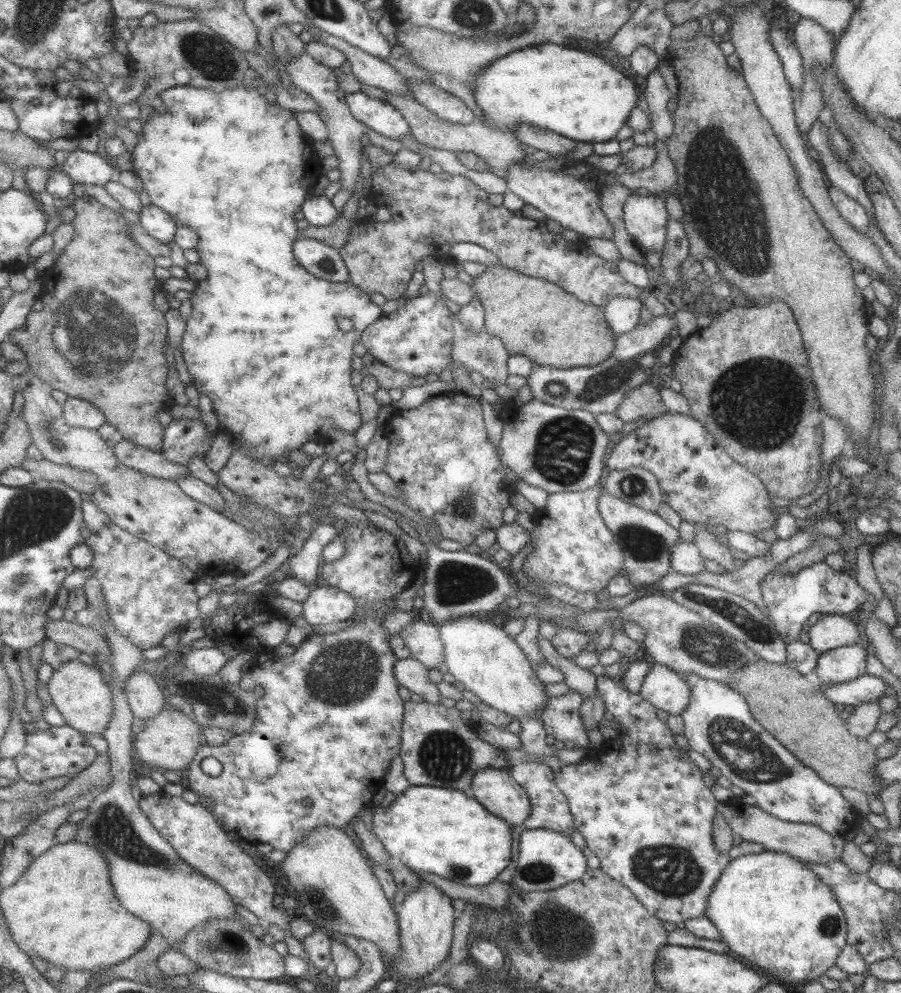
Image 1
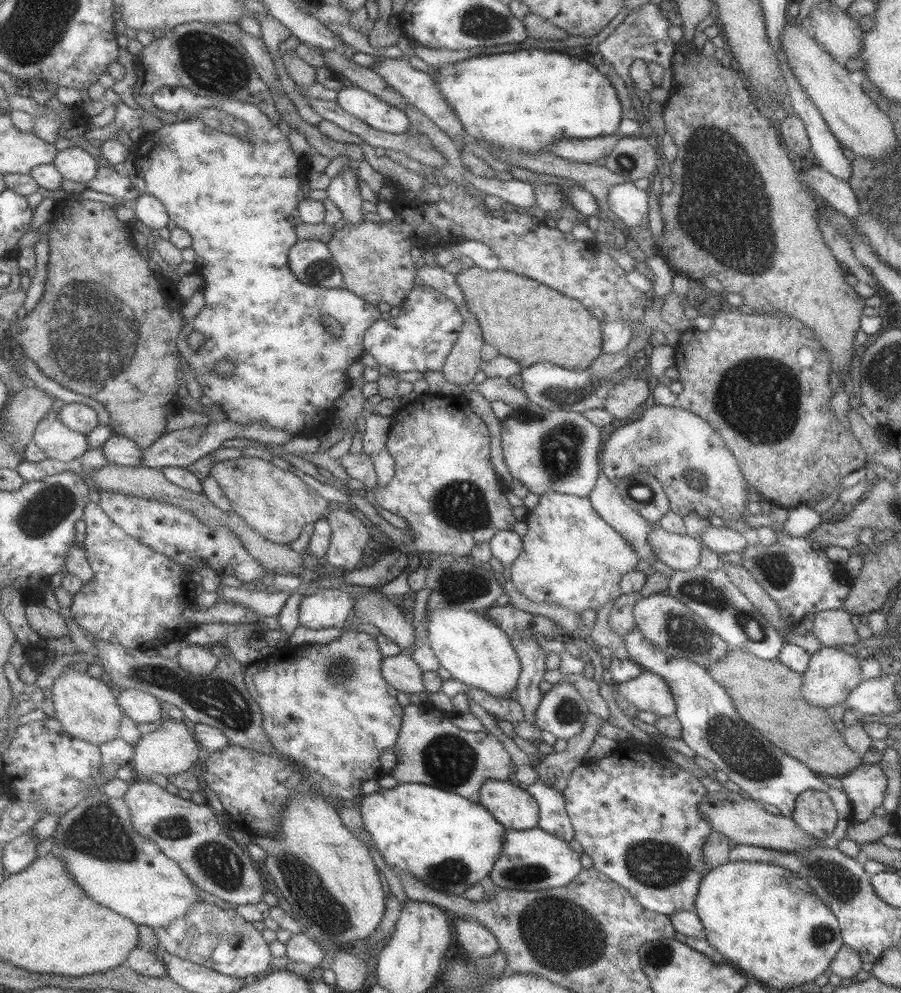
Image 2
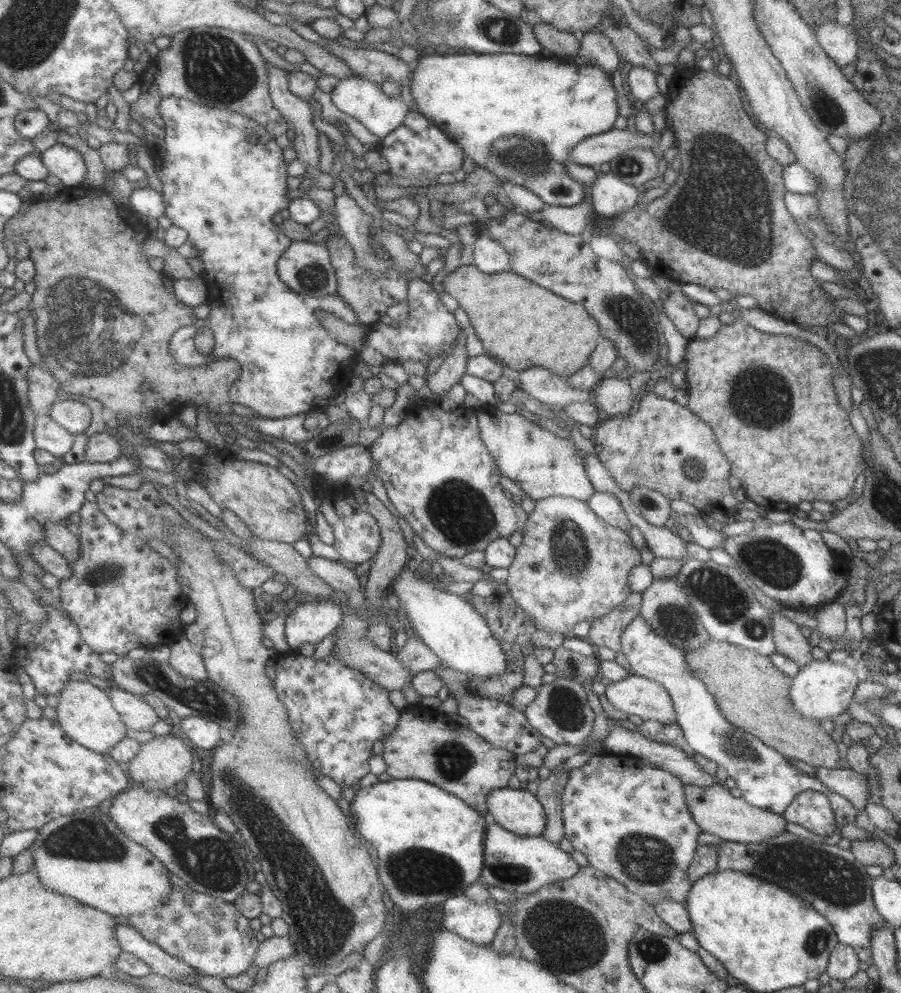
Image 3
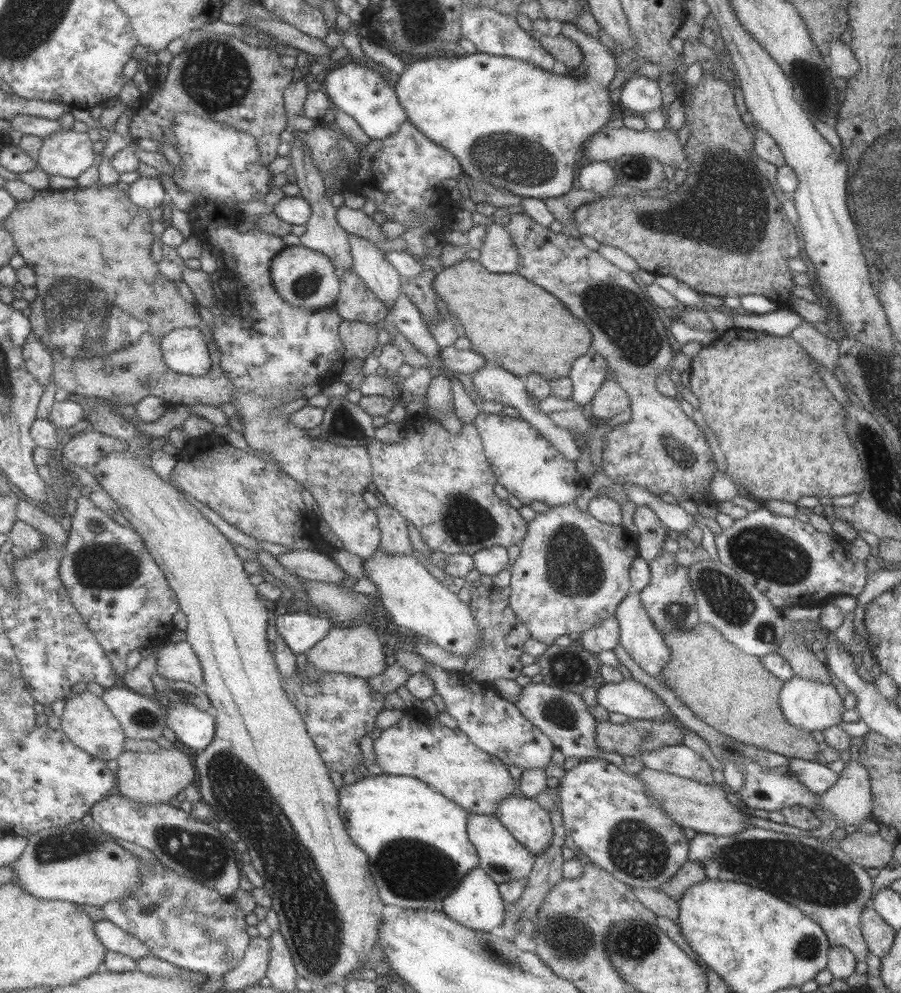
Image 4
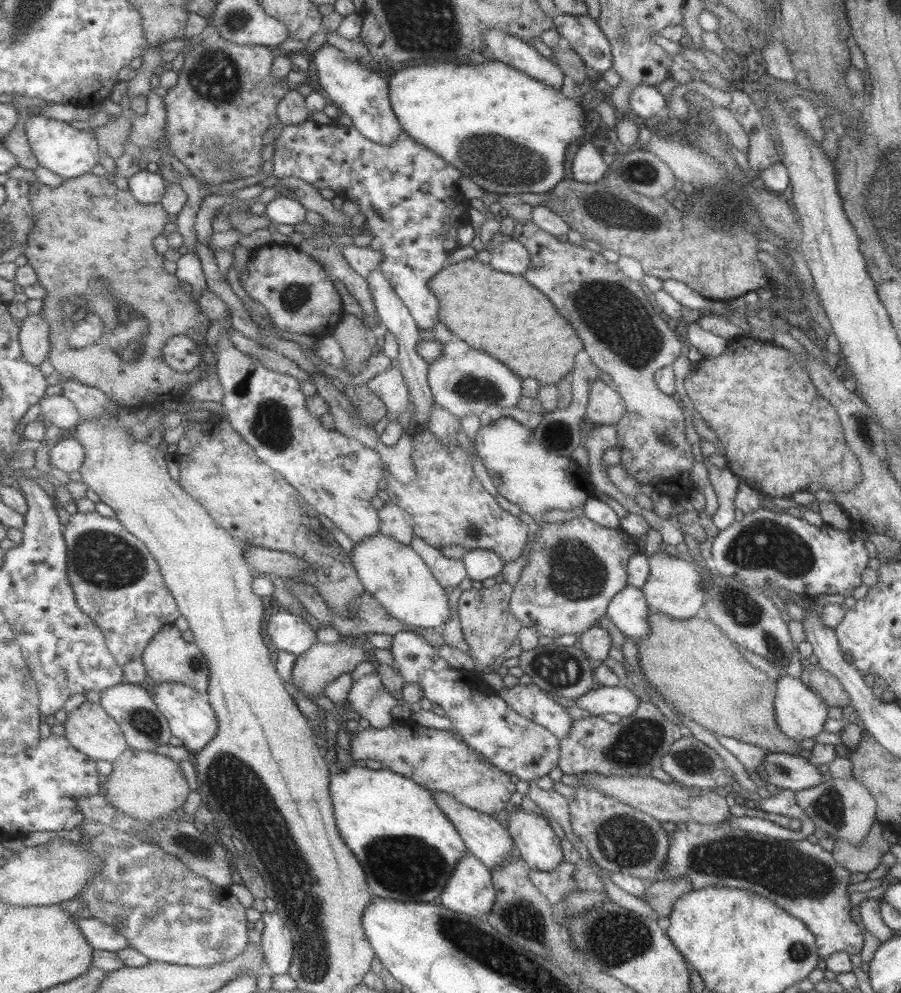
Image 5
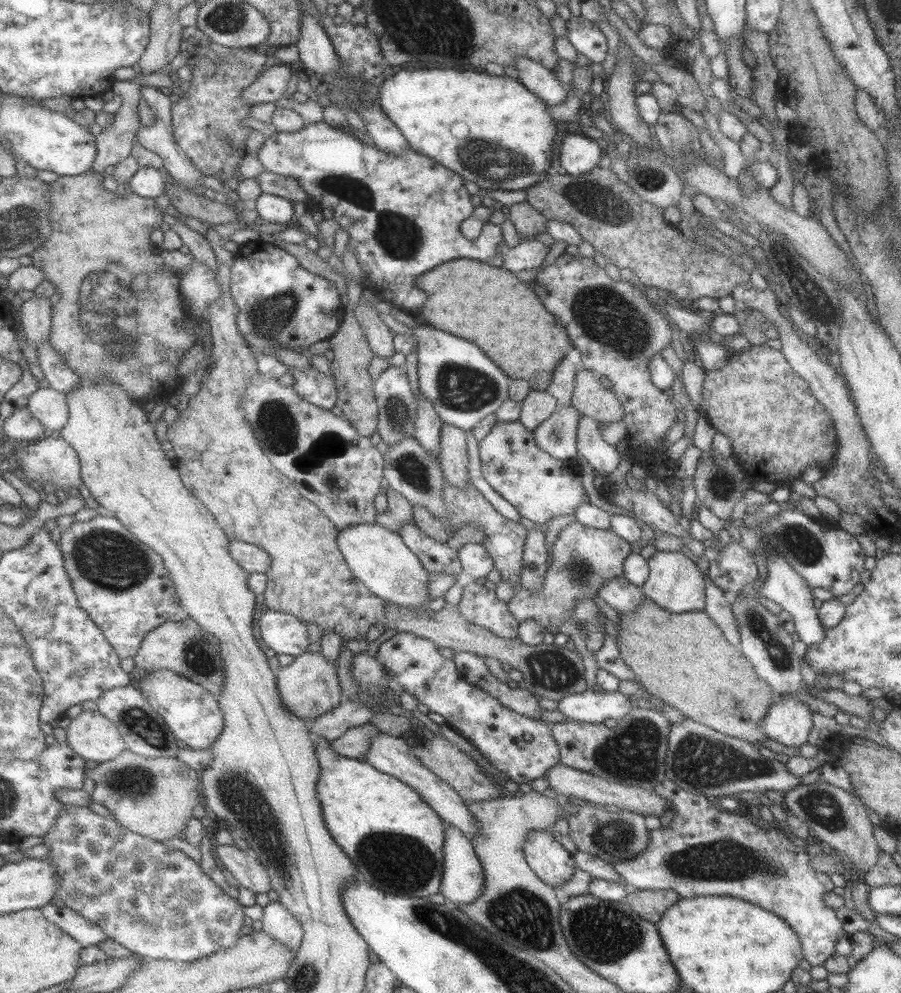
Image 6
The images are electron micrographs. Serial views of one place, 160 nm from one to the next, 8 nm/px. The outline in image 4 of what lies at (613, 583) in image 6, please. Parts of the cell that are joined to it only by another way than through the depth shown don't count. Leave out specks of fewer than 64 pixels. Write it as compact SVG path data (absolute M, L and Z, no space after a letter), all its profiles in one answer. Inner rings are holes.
M630 593L625 596L619 602L614 616L619 624L620 636L618 644L623 647L625 653L630 656L635 664L638 664L643 672L664 683L660 670L663 665L666 665L666 660L669 658L669 648L663 643L663 635L655 629L653 622L648 618L647 612L641 605L639 596Z

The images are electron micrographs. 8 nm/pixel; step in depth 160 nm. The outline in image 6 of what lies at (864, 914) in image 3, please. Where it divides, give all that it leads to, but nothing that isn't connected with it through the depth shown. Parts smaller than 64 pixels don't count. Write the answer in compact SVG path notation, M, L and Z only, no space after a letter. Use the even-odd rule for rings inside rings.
M670 780L656 784L654 792L673 803L674 814L667 827L658 827L648 832L645 852L639 852L633 859L611 863L613 870L632 890L673 890L680 898L693 896L732 896L772 912L797 935L803 960L809 965L821 966L834 952L836 938L850 934L841 929L841 922L835 917L835 910L823 903L821 895L833 890L828 874L814 871L808 865L809 857L803 848L793 846L788 840L789 831L765 828L751 823L752 818L719 811L713 801L702 794L691 794L675 786Z

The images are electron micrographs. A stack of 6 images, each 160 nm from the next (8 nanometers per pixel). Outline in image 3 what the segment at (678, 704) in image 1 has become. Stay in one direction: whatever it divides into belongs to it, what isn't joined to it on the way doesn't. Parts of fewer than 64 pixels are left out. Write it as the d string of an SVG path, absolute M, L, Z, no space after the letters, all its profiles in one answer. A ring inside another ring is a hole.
M628 674L625 678L608 682L604 690L607 701L613 709L626 715L638 716L643 721L656 721L659 723L675 723L675 712L668 692L654 680L643 676Z

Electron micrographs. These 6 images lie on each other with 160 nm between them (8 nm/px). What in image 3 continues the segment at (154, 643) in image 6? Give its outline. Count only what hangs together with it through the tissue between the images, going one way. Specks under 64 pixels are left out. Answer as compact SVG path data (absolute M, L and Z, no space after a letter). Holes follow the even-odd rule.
M186 637L179 640L172 648L169 661L179 674L193 680L208 678L208 668L202 652L193 647L193 643Z

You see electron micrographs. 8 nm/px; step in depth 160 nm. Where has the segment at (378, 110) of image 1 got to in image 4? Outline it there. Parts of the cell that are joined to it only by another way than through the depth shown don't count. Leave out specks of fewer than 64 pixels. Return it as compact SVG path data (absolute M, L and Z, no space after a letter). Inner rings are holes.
M359 61L347 63L329 72L325 87L334 107L352 117L372 140L389 139L397 135L409 118L399 101L396 88L391 86L380 71Z

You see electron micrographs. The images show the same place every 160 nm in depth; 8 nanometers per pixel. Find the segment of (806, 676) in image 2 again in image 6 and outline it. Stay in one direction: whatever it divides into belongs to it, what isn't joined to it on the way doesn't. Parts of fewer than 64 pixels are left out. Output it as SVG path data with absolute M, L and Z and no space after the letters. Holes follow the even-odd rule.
M781 695L783 699L772 704L759 723L766 738L783 746L799 747L807 742L812 725L812 713L808 707L795 699L795 696Z

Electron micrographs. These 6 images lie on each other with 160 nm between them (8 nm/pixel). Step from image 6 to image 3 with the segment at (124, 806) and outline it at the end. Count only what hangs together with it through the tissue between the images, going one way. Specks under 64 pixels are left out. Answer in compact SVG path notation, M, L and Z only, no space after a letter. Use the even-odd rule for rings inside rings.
M170 732L142 743L139 754L129 762L129 777L132 785L143 785L151 792L169 790L192 774L193 762L195 762L195 754L193 754L192 746L183 742L183 736Z

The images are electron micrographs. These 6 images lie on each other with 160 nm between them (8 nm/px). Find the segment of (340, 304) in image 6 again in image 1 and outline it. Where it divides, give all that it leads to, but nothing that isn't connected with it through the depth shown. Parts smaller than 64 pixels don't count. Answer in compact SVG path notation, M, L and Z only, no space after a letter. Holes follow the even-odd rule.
M302 236L294 246L294 253L301 266L317 278L339 283L350 282L352 279L340 249L333 245Z

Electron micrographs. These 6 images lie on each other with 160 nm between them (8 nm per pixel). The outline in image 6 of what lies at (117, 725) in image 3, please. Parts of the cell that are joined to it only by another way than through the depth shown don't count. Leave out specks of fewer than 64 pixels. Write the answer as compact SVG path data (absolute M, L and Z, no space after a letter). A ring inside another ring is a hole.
M99 710L82 712L65 731L67 743L85 760L104 763L117 758L128 748L117 725Z

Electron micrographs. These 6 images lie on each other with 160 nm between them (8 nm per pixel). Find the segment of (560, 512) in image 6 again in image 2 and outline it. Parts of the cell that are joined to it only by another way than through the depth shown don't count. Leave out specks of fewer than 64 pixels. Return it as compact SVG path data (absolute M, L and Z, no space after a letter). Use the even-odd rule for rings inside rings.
M544 409L544 415L534 414L524 420L522 424L513 418L500 421L500 446L512 478L533 494L553 491L586 497L601 472L600 462L597 462L601 444L599 427L591 424L581 413L573 411Z

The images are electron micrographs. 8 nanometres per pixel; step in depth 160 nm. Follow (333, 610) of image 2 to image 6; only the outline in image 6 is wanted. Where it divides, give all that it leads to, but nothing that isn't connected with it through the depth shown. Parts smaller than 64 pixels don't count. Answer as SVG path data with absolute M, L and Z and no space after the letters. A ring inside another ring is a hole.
M273 610L266 611L260 618L260 634L267 647L277 655L305 655L311 644L304 621L297 616Z

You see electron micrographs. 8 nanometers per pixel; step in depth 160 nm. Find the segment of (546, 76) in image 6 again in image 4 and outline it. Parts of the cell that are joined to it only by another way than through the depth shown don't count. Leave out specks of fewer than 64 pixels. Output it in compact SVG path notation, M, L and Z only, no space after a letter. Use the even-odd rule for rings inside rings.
M466 6L460 15L460 27L462 28L462 38L472 42L476 46L477 52L522 60L545 72L551 72L554 58L538 41L525 33L512 16L489 10L484 6Z

